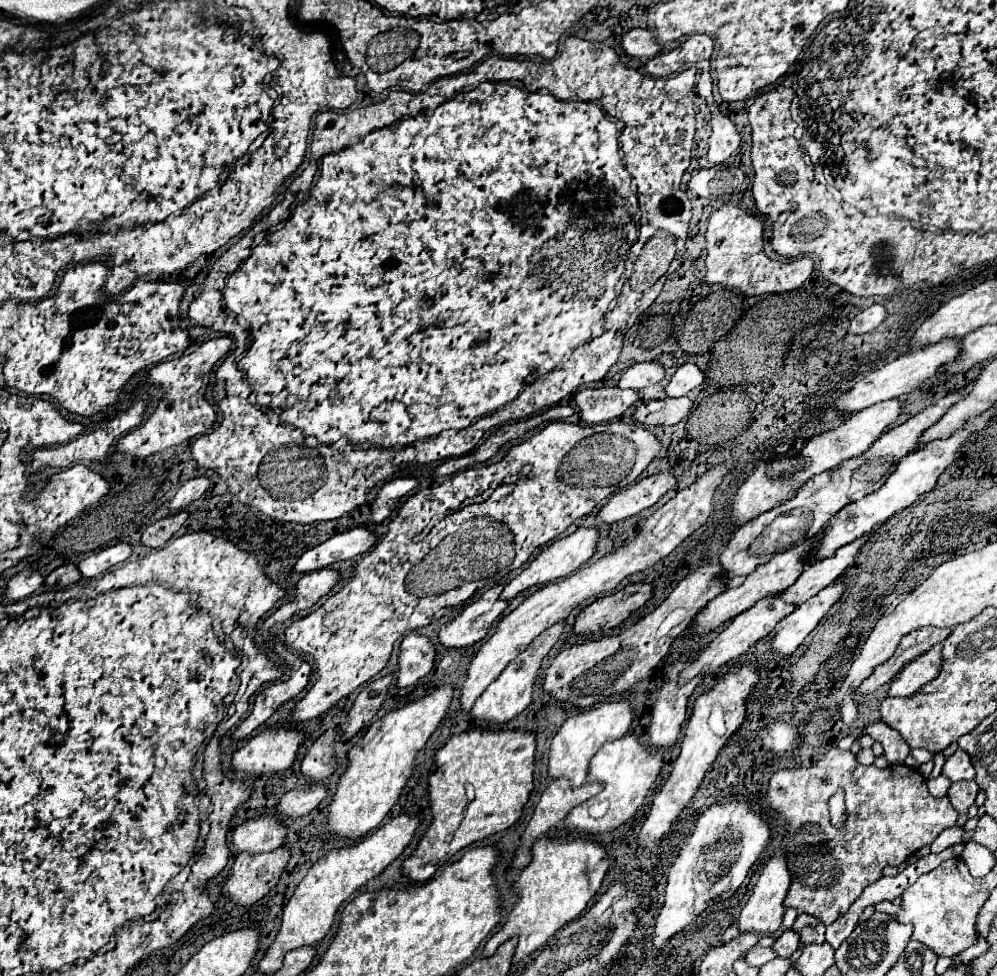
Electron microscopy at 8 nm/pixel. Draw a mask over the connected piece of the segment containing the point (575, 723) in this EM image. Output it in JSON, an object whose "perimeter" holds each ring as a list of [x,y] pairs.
{"perimeter":[[[603,702],[587,712],[581,712],[577,716],[571,716],[565,720],[565,724],[555,732],[549,748],[549,778],[567,778],[571,786],[581,786],[587,780],[587,768],[589,760],[595,756],[595,752],[609,740],[621,738],[627,734],[629,726],[633,722],[633,708],[627,702]]]}

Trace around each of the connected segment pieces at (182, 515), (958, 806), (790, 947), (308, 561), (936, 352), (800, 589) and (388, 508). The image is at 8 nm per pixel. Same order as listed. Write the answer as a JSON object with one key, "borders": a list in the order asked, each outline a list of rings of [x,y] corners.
{"borders":[[[[179,512],[179,514],[167,516],[167,518],[151,524],[141,534],[141,546],[147,546],[147,548],[159,548],[159,546],[163,546],[183,526],[185,520],[187,520],[187,512]]],[[[961,780],[961,782],[951,784],[947,796],[951,800],[951,806],[957,812],[967,812],[969,806],[975,802],[977,792],[979,792],[979,786],[975,780]]],[[[785,930],[777,940],[775,940],[775,954],[781,958],[789,958],[797,948],[801,946],[801,938],[795,930]]],[[[363,526],[353,528],[349,532],[337,534],[333,538],[329,538],[327,542],[303,552],[299,556],[299,560],[293,564],[293,572],[313,572],[313,570],[321,570],[327,568],[329,564],[337,562],[337,560],[349,560],[355,558],[363,552],[367,552],[375,542],[375,536],[371,532],[367,532]]],[[[943,340],[939,344],[933,344],[933,346],[927,346],[923,350],[915,350],[915,352],[907,352],[903,356],[899,356],[897,360],[885,364],[883,368],[867,374],[865,378],[861,378],[851,390],[847,392],[841,392],[837,398],[835,398],[835,410],[839,410],[841,414],[853,414],[853,412],[859,412],[859,410],[865,410],[877,402],[883,402],[883,400],[891,400],[891,398],[899,398],[899,396],[905,396],[905,394],[911,394],[913,390],[917,390],[925,380],[929,380],[931,376],[937,374],[937,370],[947,364],[947,362],[953,362],[955,356],[959,352],[959,340]]],[[[869,536],[865,538],[857,538],[855,542],[843,546],[837,550],[835,556],[831,558],[825,558],[825,560],[819,560],[819,562],[813,562],[811,566],[807,566],[801,576],[797,578],[797,582],[793,586],[789,586],[787,590],[779,592],[779,598],[785,598],[789,604],[793,606],[799,606],[803,604],[805,600],[813,598],[819,590],[827,588],[829,584],[833,584],[837,580],[837,576],[853,564],[857,552],[861,550],[861,546],[869,540]]],[[[395,478],[391,482],[385,482],[371,504],[371,522],[381,524],[397,508],[399,500],[407,496],[415,486],[417,480],[413,478]]]]}

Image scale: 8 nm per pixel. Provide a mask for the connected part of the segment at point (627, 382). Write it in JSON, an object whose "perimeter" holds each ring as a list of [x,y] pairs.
{"perimeter":[[[641,362],[641,364],[633,364],[617,382],[619,388],[633,388],[633,390],[641,390],[649,384],[655,384],[659,380],[663,380],[665,370],[661,364],[657,362]]]}

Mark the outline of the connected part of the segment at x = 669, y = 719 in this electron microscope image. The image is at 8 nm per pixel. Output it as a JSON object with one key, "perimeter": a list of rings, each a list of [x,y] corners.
{"perimeter":[[[679,660],[671,666],[669,682],[661,688],[659,698],[653,706],[651,724],[647,730],[649,744],[653,748],[671,748],[681,734],[681,726],[685,720],[685,712],[687,712],[687,700],[693,694],[695,686],[699,684],[699,678],[683,686],[677,684],[677,678],[683,666],[685,666],[685,660]]]}

